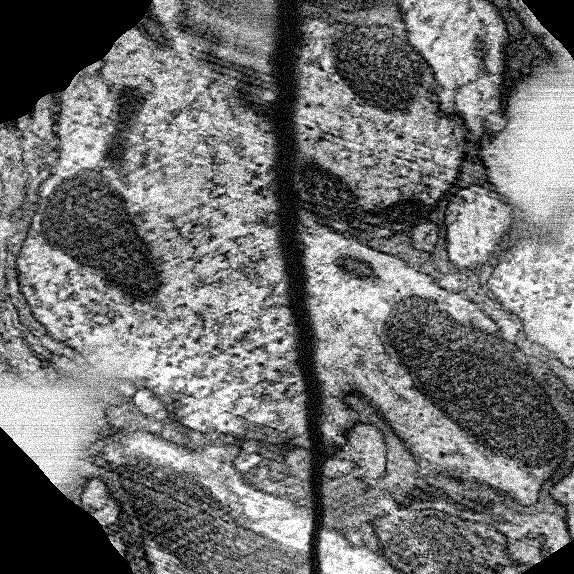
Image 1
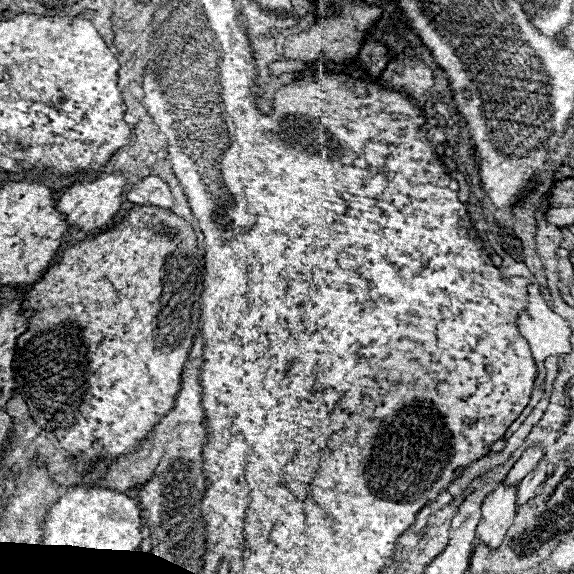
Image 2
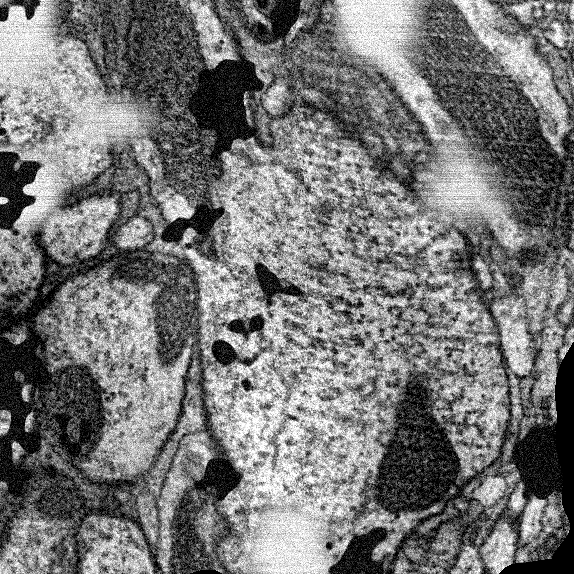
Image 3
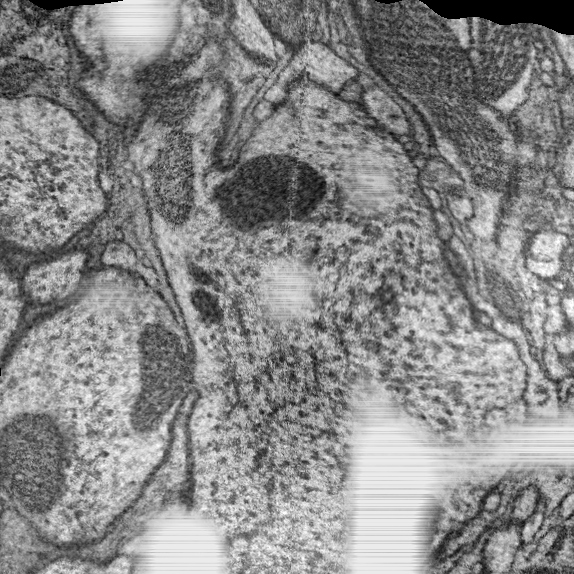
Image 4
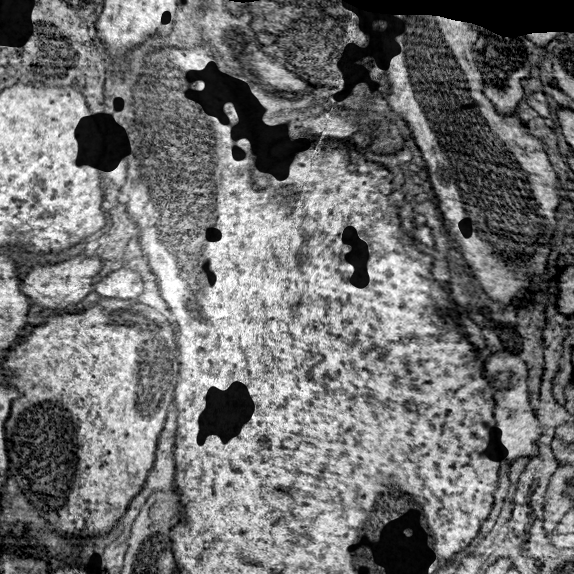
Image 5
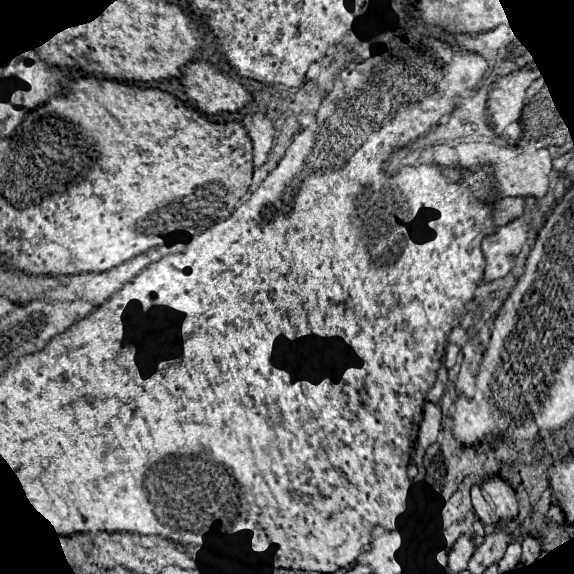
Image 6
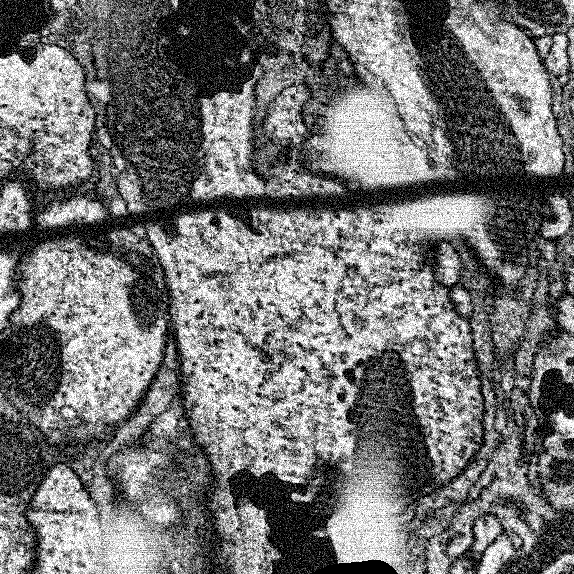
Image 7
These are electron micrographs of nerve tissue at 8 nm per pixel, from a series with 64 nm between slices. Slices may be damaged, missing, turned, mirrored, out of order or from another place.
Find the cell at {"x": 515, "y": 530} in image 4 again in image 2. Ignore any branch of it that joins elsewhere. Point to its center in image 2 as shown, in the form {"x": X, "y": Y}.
{"x": 498, "y": 511}

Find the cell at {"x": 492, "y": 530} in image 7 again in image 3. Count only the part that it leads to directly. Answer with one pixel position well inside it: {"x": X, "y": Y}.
{"x": 518, "y": 502}

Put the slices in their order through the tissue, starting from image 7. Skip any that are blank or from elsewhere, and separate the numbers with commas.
7, 1, 3, 5, 2, 6, 4

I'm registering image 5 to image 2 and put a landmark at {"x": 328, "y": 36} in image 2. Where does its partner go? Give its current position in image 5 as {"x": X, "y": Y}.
{"x": 338, "y": 111}

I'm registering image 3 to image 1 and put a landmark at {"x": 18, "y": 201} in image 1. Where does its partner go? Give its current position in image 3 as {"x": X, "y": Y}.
{"x": 460, "y": 513}

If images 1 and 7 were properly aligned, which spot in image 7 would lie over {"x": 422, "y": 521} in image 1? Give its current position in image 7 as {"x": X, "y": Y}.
{"x": 280, "y": 23}

